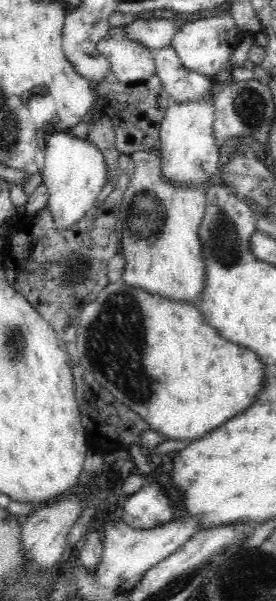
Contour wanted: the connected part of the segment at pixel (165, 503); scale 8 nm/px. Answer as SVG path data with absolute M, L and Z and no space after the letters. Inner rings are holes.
M147 483L141 490L121 499L122 520L133 529L153 529L175 519L175 507L161 485Z

